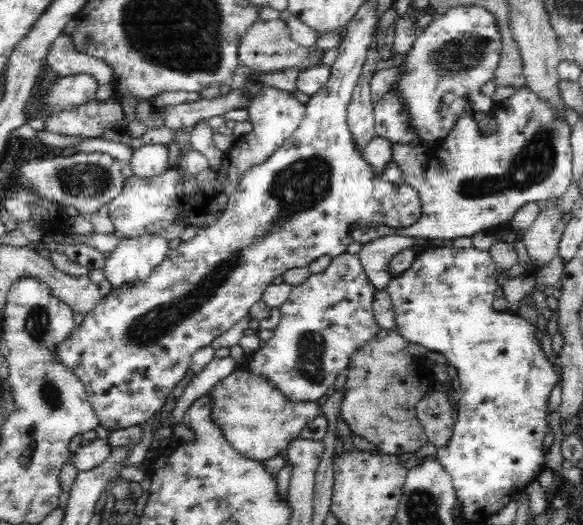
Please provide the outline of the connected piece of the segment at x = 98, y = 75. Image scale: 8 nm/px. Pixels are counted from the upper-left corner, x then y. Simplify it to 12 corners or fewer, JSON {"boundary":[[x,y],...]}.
{"boundary":[[71,35],[51,42],[46,69],[57,77],[88,74],[99,85],[113,76],[103,60],[80,53]]}

